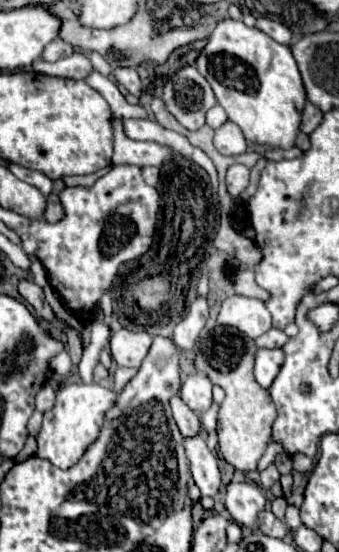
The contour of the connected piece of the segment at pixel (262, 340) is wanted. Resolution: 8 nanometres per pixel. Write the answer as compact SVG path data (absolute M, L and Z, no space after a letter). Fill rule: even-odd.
M272 328L266 334L262 334L260 338L256 338L258 348L282 348L286 342L288 342L288 336L278 328Z

